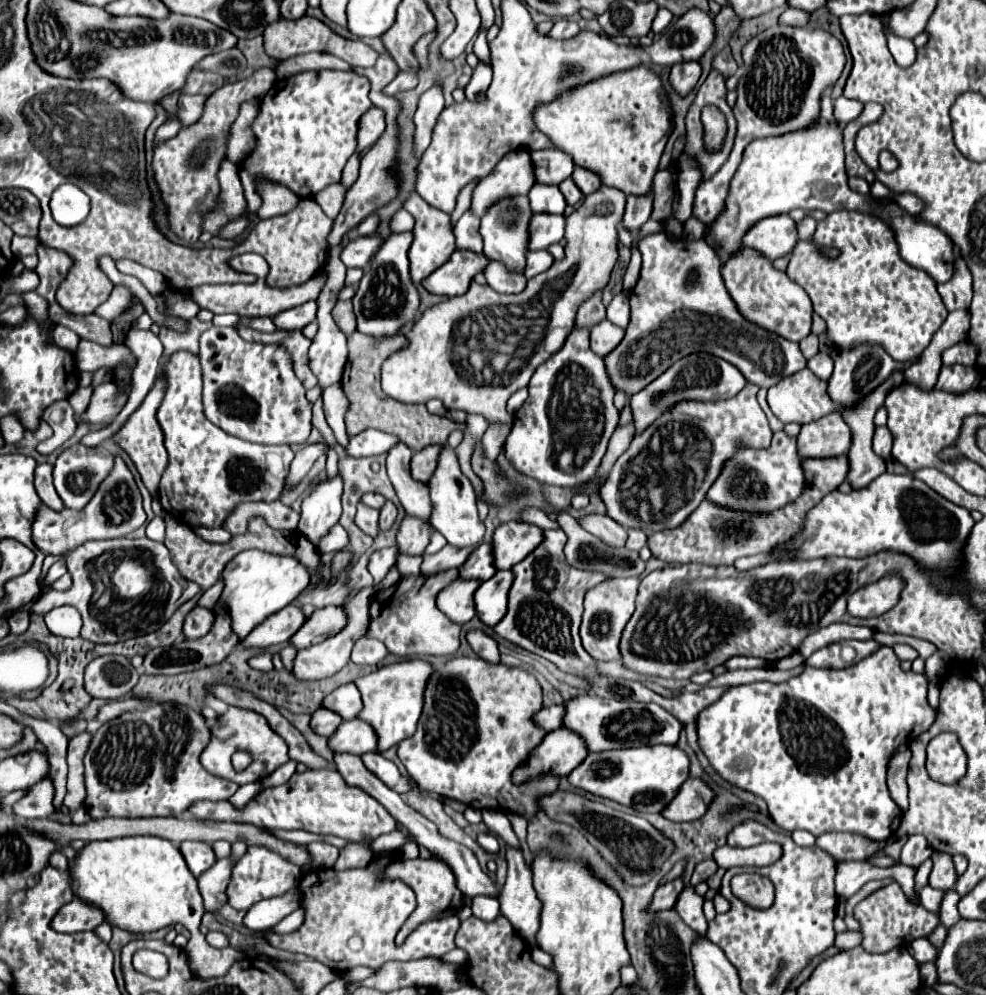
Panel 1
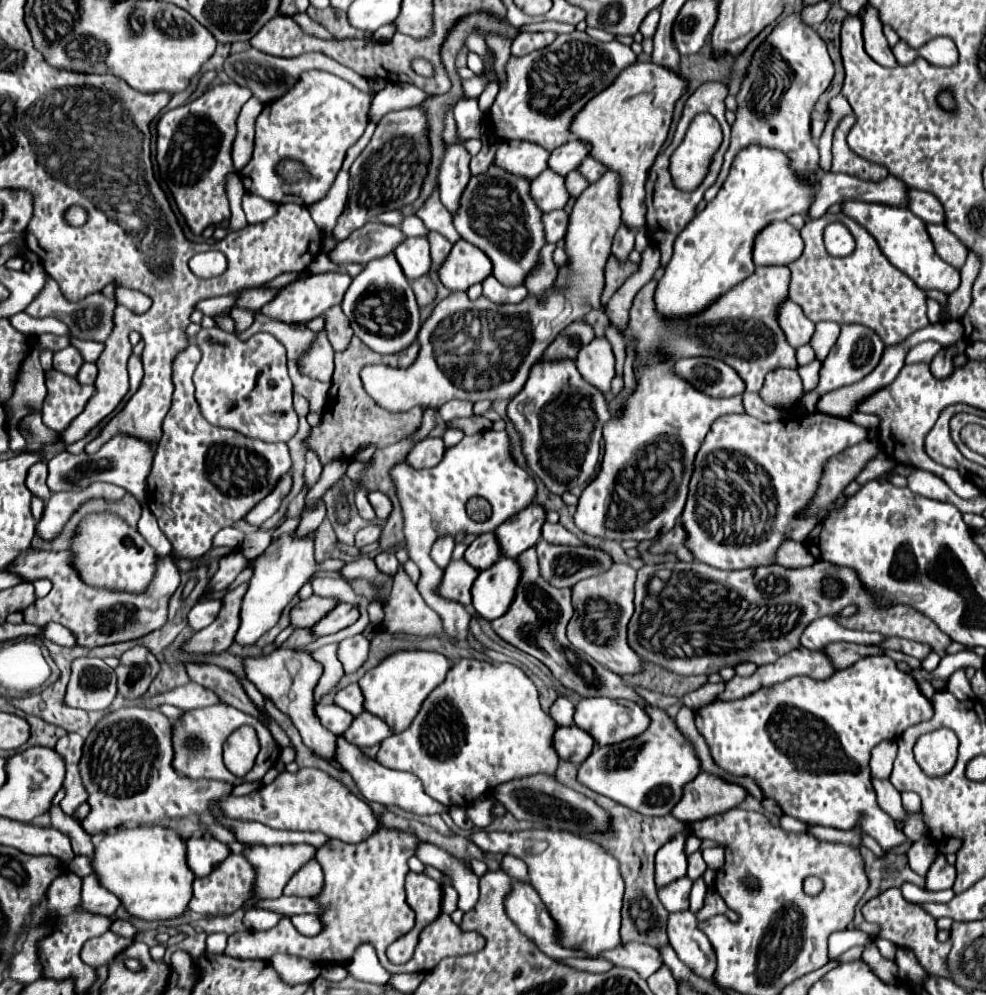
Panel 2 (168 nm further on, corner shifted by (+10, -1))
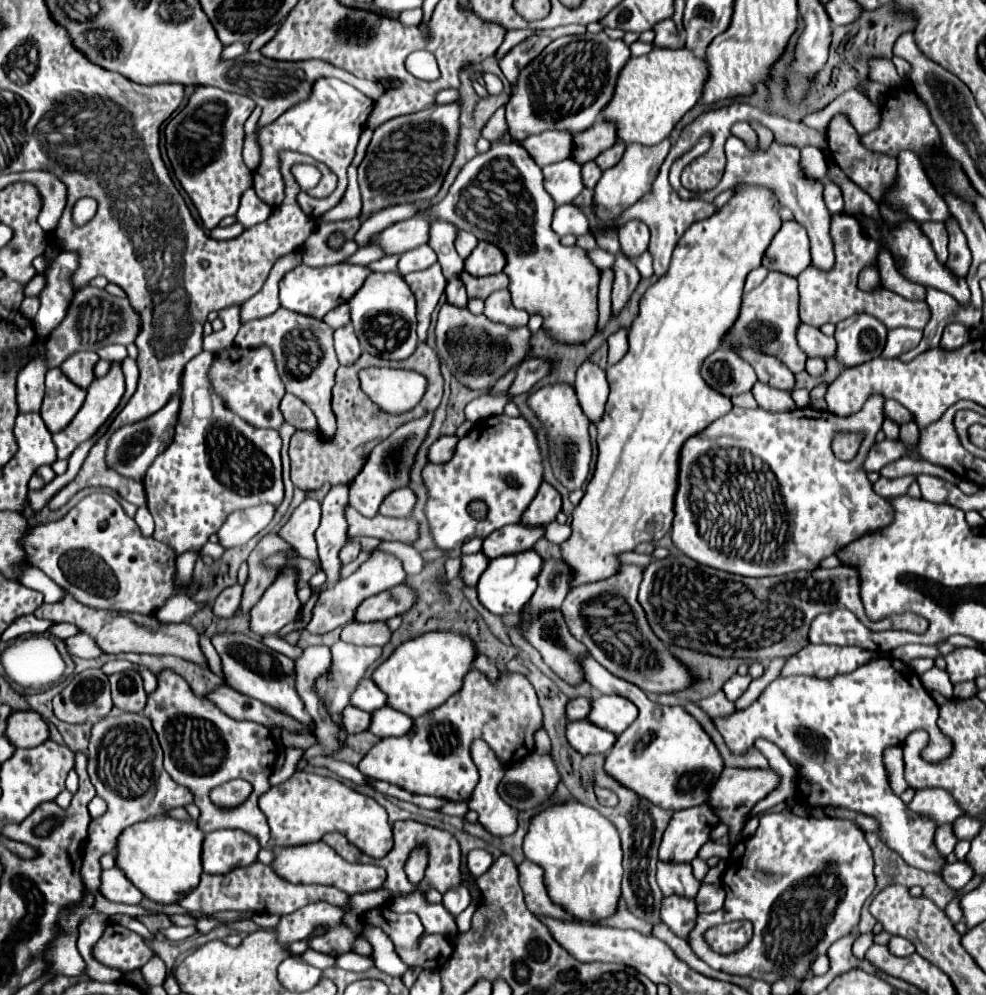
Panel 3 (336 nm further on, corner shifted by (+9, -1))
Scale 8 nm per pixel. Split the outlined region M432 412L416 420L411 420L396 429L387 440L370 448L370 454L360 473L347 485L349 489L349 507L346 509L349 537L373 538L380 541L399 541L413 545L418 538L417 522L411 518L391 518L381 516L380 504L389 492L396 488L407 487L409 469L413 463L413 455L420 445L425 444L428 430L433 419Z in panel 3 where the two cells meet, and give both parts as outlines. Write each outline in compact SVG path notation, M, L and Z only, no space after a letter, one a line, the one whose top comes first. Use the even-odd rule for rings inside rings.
M432 412L416 420L411 420L396 429L387 440L370 448L370 454L360 473L347 485L349 489L349 507L355 508L361 516L372 518L379 514L380 504L389 492L396 488L407 487L409 469L413 463L413 455L420 445L425 444L428 430L433 419Z
M348 507L346 509L346 521L348 523L347 535L349 537L359 538L373 538L380 541L399 541L405 542L405 544L413 545L418 538L417 522L411 518L391 518L387 516L381 516L380 513L376 516L369 518L367 516L361 516L355 508Z

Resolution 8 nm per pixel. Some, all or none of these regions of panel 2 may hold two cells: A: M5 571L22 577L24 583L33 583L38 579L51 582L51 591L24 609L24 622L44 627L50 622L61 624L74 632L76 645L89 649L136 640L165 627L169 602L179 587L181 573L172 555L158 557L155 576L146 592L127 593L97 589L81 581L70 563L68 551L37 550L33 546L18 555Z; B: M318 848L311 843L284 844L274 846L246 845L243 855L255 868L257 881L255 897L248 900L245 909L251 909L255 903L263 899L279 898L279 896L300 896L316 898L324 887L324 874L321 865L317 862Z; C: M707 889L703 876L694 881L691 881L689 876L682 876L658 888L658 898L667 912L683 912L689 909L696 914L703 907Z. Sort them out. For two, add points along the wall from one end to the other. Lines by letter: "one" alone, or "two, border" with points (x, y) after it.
A: one
B: two, border (315, 859), (310, 859), (286, 882), (283, 894)
C: two, border (692, 881), (689, 895), (688, 908)

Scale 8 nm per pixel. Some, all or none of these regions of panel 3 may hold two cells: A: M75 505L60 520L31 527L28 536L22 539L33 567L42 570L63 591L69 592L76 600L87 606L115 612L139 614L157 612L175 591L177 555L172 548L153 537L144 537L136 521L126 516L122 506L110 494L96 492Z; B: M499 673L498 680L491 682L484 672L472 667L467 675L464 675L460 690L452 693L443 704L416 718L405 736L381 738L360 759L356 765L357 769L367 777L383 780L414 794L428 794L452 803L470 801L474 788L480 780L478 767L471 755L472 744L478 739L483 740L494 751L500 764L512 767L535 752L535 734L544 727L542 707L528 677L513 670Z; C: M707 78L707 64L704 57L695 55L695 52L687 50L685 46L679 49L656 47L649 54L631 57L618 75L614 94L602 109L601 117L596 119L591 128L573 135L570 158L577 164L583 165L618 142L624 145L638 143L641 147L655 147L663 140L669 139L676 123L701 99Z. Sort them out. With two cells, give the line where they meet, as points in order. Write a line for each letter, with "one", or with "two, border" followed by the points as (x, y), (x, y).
A: one
B: one
C: two, border (600, 118), (603, 118), (615, 128), (615, 137), (618, 141)

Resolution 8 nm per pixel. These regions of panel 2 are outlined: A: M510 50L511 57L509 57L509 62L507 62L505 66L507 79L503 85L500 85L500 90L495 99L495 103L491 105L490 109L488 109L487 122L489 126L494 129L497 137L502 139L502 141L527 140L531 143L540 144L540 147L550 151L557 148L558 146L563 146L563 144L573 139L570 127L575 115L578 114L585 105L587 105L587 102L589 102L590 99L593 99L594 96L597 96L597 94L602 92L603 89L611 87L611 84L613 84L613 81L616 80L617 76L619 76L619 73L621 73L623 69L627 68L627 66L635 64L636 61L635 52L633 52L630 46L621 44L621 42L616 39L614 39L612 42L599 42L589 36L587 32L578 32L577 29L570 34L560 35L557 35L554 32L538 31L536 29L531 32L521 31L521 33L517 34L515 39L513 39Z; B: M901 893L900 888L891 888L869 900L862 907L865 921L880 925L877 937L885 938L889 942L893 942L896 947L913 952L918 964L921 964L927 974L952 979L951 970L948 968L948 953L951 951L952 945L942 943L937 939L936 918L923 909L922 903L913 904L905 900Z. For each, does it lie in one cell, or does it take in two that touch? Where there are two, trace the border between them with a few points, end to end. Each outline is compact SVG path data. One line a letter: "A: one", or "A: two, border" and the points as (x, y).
A: two, border (558, 36), (539, 50), (531, 51), (524, 55), (511, 56)
B: one

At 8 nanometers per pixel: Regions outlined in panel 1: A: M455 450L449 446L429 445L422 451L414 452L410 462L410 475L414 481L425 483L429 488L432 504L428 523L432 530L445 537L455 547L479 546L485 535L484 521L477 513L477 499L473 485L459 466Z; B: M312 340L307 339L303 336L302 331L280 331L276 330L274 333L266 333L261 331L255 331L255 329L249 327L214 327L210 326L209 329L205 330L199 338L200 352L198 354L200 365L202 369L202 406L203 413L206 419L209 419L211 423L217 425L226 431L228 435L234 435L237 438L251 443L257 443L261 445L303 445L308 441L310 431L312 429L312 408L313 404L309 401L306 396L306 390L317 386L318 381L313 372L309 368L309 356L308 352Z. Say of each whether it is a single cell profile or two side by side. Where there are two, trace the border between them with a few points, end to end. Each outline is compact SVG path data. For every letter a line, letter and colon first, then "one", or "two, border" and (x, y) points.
A: two, border (442, 446), (437, 456), (436, 466), (426, 483)
B: two, border (236, 328), (236, 332), (245, 340), (279, 344), (289, 355), (294, 374), (306, 389)

